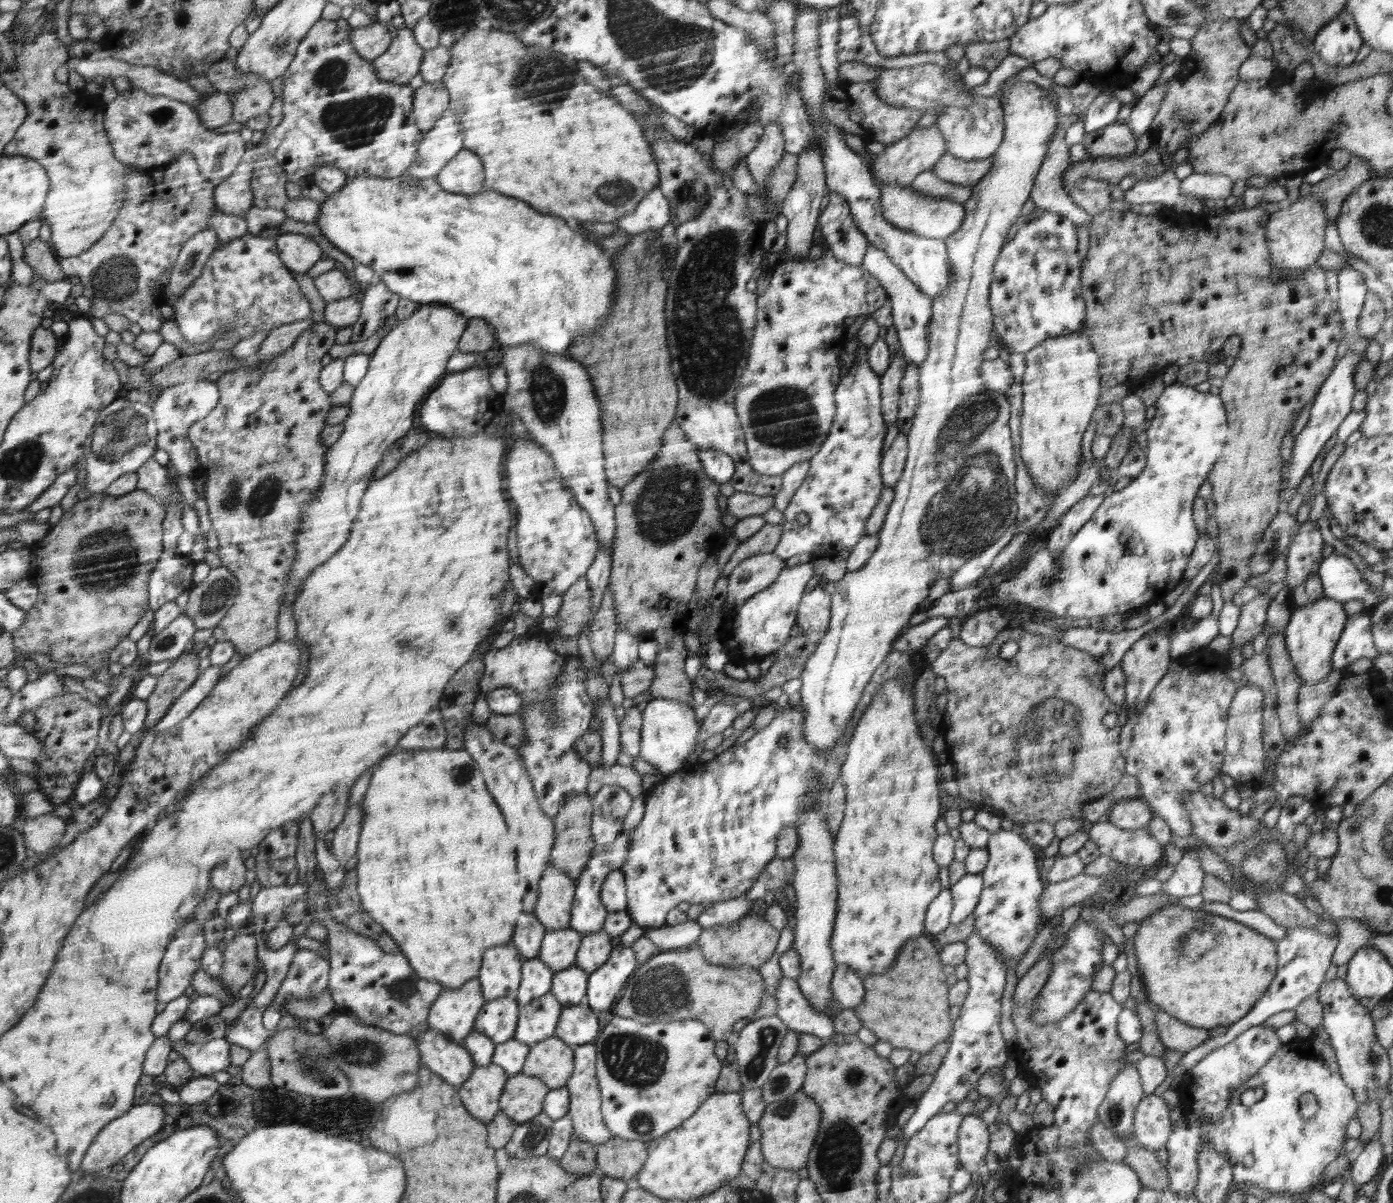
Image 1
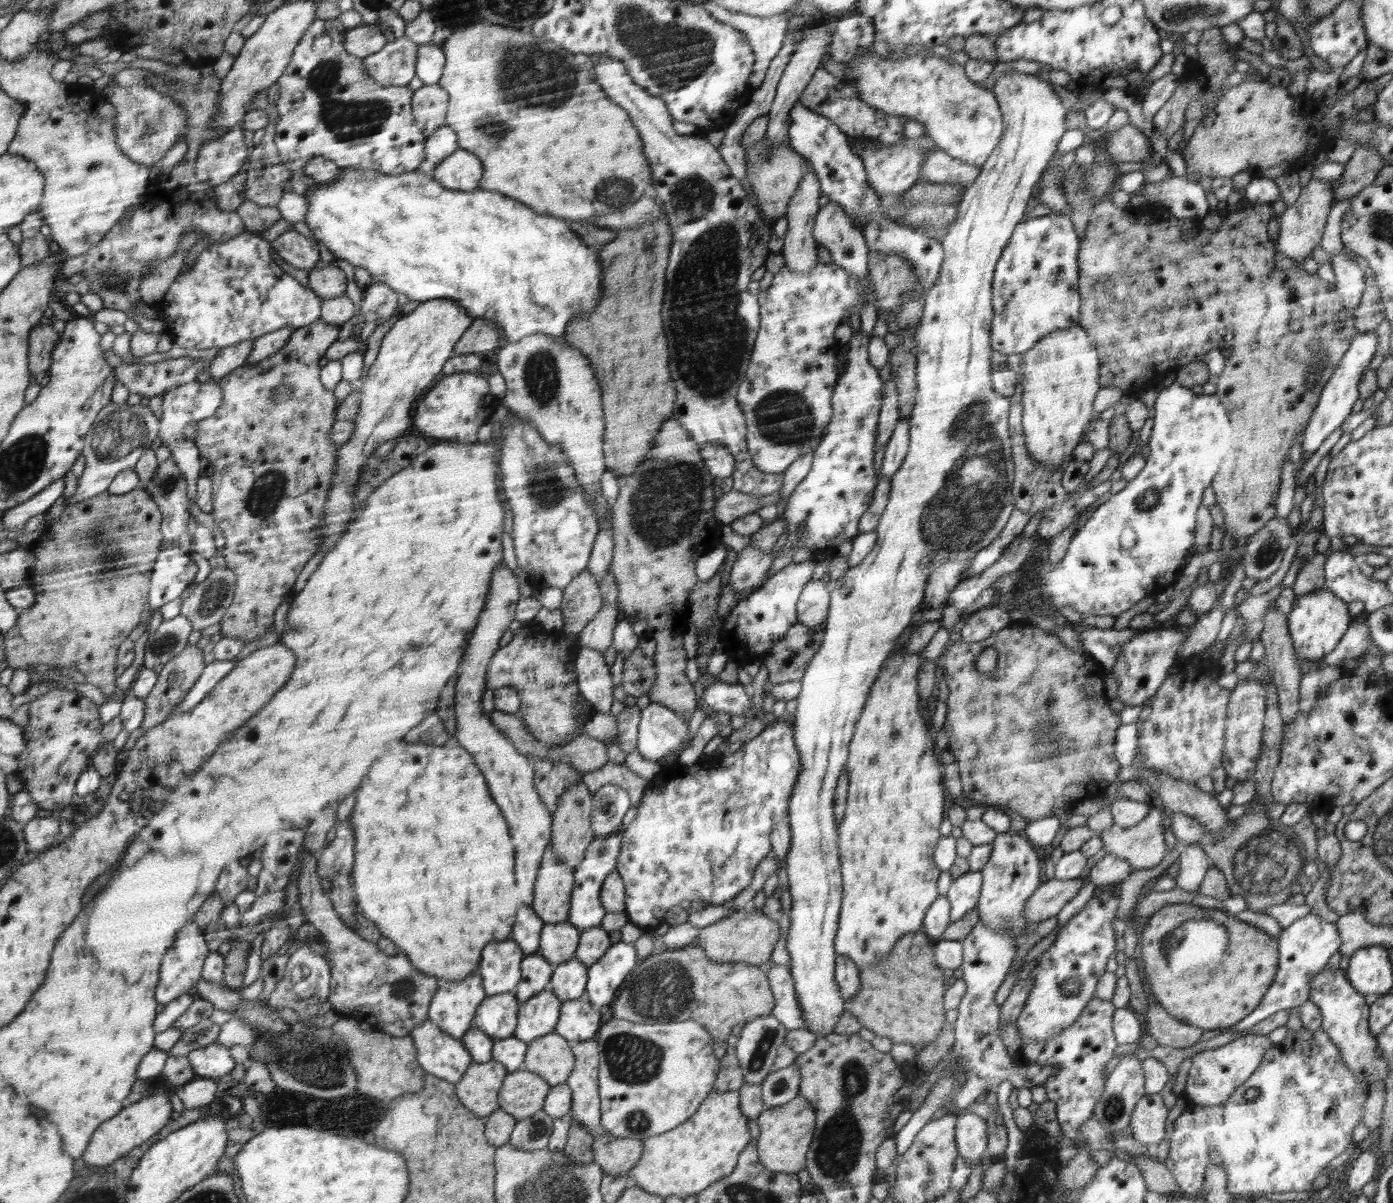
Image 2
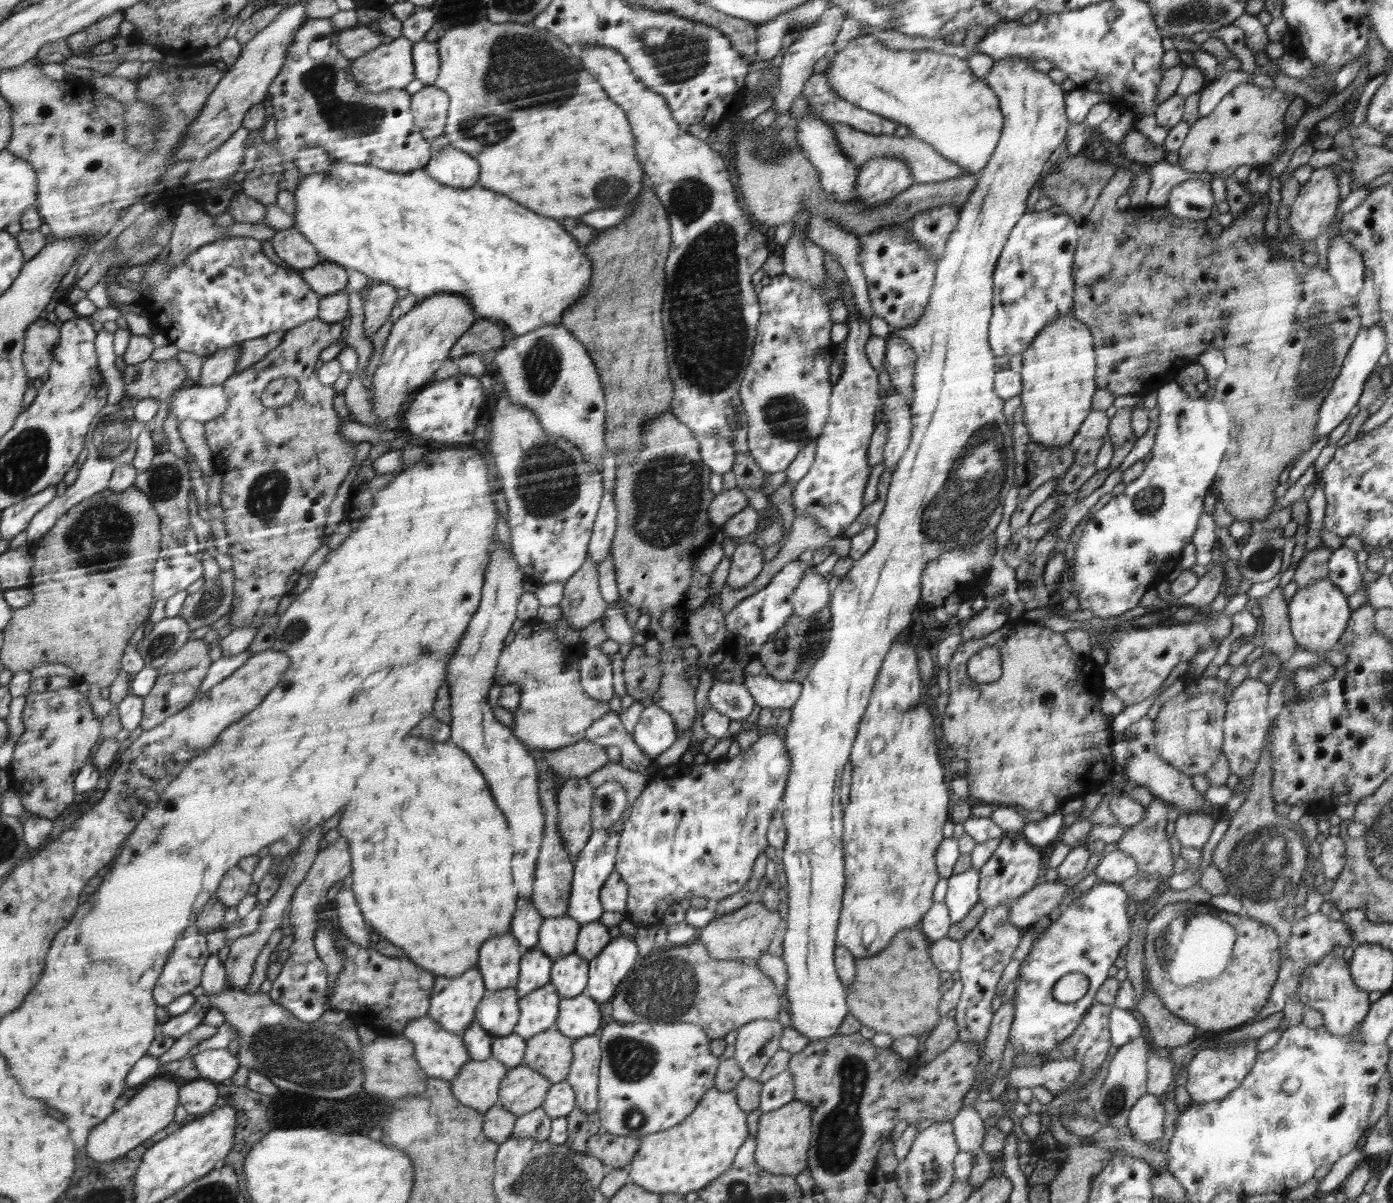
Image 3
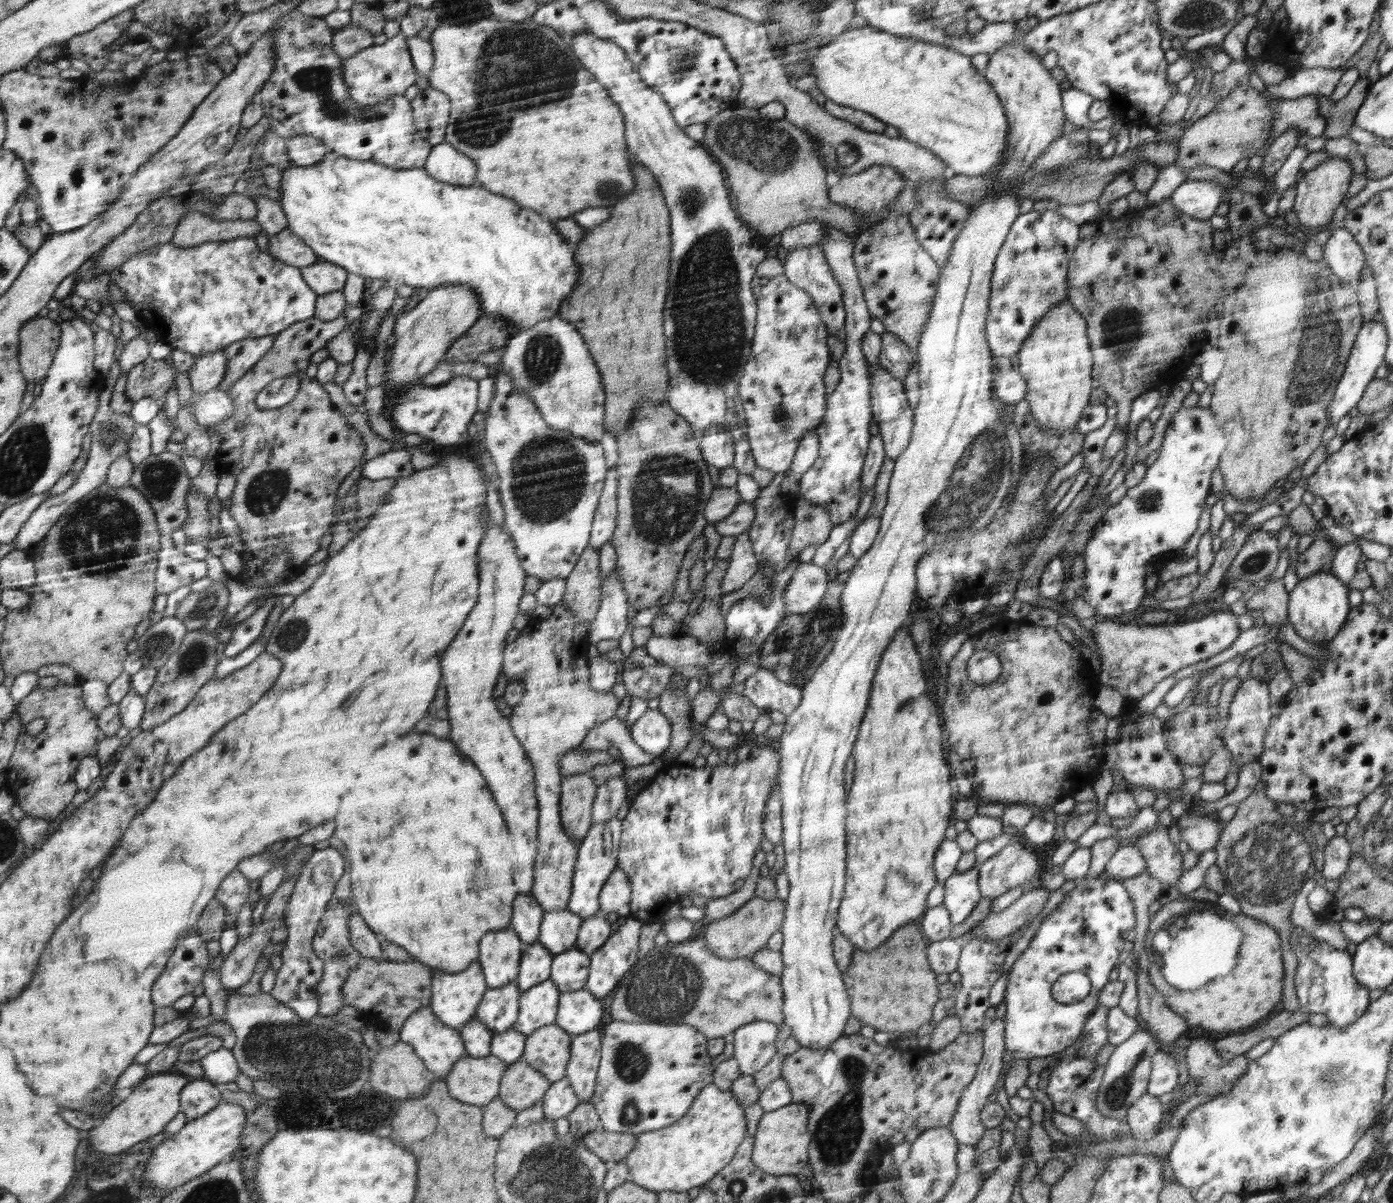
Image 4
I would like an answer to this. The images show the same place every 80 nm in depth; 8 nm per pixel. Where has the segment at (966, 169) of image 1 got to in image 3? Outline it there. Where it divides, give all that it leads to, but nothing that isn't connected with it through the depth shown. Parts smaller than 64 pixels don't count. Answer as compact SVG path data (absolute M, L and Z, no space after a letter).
M826 123L829 123L829 127L833 128L833 132L836 132L840 147L844 149L844 152L848 153L857 164L860 164L860 167L871 158L876 158L877 156L897 156L901 158L901 160L908 161L909 168L912 168L915 182L918 183L935 183L953 179L964 173L968 173L965 172L959 164L948 160L944 155L936 152L933 146L930 146L926 141L920 140L919 138L912 136L873 135L859 131L844 123Z

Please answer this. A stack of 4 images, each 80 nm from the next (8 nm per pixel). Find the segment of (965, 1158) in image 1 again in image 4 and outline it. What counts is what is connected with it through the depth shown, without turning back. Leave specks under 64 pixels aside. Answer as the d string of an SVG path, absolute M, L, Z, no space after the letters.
M1005 1019L990 1020L984 1031L985 1058L982 1059L976 1078L973 1079L973 1082L969 1084L964 1094L962 1094L957 1112L948 1126L953 1131L953 1135L957 1137L958 1144L967 1144L968 1146L976 1146L988 1130L981 1120L981 1112L987 1106L988 1096L994 1092L1000 1070L1005 1065L1005 1062L1002 1061L1005 1051Z

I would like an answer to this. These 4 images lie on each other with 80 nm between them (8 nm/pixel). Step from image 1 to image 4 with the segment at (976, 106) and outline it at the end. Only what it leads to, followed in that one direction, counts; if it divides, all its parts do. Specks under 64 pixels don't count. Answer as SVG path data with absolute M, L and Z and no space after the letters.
M868 24L863 28L846 29L842 34L833 38L833 41L823 44L809 57L805 58L806 62L808 62L808 66L812 68L810 74L815 76L819 91L822 92L826 98L832 100L832 102L842 106L856 108L862 112L875 116L878 120L881 120L888 125L895 126L900 131L900 137L905 138L914 144L926 147L942 162L945 162L945 166L947 166L950 175L992 175L995 170L997 170L997 166L999 166L999 162L1001 162L1001 158L1005 156L1005 150L1007 150L1007 146L1009 146L1007 135L1010 135L1010 124L1008 123L1004 105L1001 103L997 91L993 88L993 85L985 79L983 72L973 67L970 59L971 57L956 52L954 49L948 49L942 45L935 45L922 40L910 41L903 37L896 37L892 33L881 31L878 27L872 27Z

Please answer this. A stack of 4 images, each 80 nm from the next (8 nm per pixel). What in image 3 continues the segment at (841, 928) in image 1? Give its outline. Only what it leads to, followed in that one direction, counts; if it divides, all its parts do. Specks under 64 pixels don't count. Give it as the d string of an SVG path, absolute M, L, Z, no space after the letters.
M906 642L893 644L879 674L849 757L853 768L851 789L842 814L845 889L836 937L837 944L847 948L857 960L878 955L898 932L918 927L922 916L933 905L937 882L941 879L936 854L944 840L942 829L948 822L950 798L948 786L944 784L944 768L938 758L934 718L920 700L920 684L923 683L920 682L914 648Z

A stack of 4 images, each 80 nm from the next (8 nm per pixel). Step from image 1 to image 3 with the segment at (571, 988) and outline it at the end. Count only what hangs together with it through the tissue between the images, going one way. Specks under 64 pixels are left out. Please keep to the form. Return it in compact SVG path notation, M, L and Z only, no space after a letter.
M576 952L566 956L565 959L556 960L552 964L552 978L550 982L557 988L561 998L572 998L584 993L589 980L589 962L584 957L578 956Z

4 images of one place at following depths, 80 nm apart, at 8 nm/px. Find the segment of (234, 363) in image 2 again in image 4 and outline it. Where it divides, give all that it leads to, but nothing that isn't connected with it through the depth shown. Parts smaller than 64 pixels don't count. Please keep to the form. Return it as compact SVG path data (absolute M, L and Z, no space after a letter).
M224 351L198 355L188 373L190 386L195 394L206 394L222 382L227 369Z

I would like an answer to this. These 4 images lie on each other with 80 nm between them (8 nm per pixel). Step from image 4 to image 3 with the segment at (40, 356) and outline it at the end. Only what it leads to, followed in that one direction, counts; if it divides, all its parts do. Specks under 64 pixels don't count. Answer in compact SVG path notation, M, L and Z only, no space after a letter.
M38 319L26 340L25 363L32 381L51 372L61 344L60 328L48 319Z

